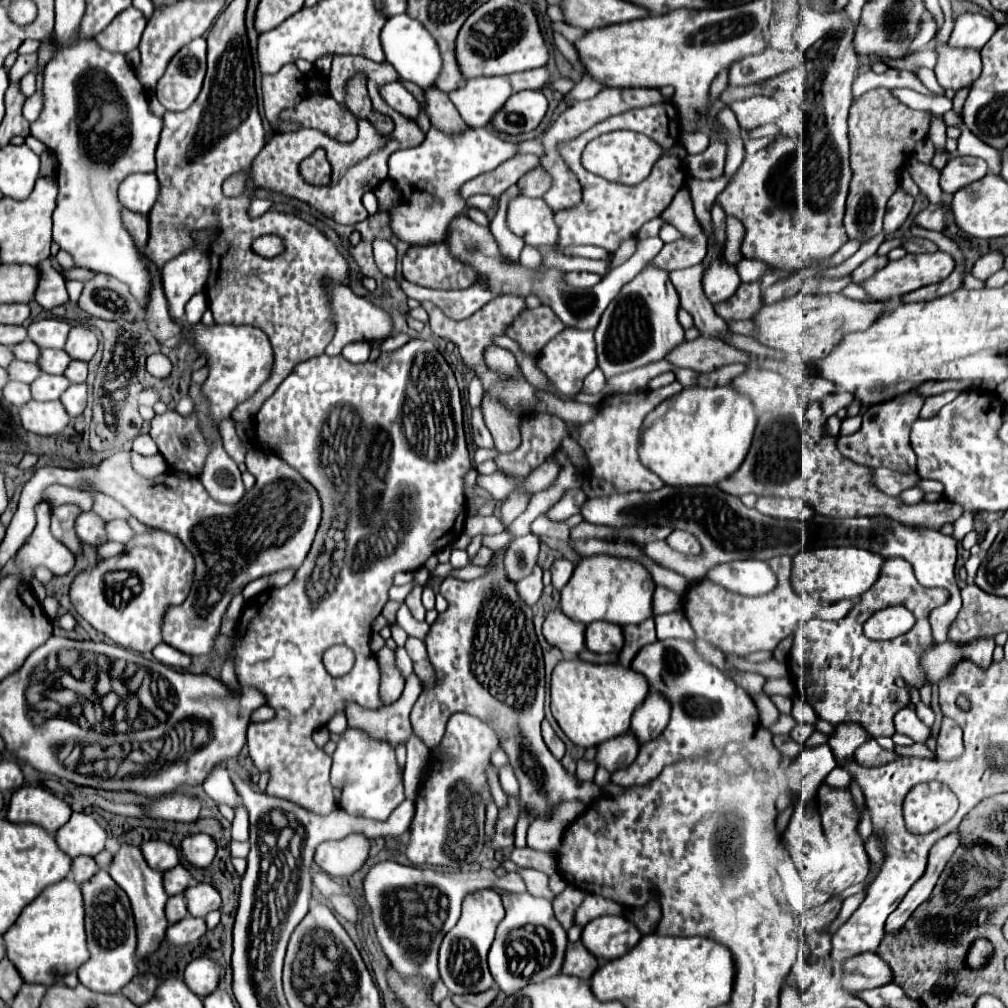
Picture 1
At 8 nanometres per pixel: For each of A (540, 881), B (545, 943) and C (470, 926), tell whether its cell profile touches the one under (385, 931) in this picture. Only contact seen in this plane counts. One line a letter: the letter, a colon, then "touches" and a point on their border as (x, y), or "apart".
A: touches (523, 880)
B: touches (514, 892)
C: touches (459, 920)

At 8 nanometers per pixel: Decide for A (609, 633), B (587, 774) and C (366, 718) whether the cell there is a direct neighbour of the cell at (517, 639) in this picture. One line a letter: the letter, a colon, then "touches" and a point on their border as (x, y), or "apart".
A: apart
B: touches (579, 779)
C: touches (411, 710)

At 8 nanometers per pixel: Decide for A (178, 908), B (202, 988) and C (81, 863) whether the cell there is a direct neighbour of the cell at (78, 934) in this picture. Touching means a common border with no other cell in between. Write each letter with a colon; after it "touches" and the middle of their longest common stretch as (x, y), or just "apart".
A: apart
B: apart
C: touches (75, 880)

